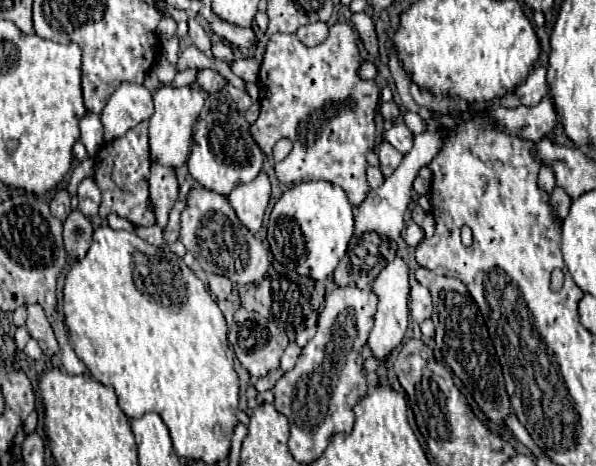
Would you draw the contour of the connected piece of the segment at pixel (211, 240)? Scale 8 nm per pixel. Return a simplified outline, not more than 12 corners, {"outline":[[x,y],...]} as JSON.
{"outline":[[191,191],[179,239],[205,273],[239,285],[269,269],[227,197]]}

